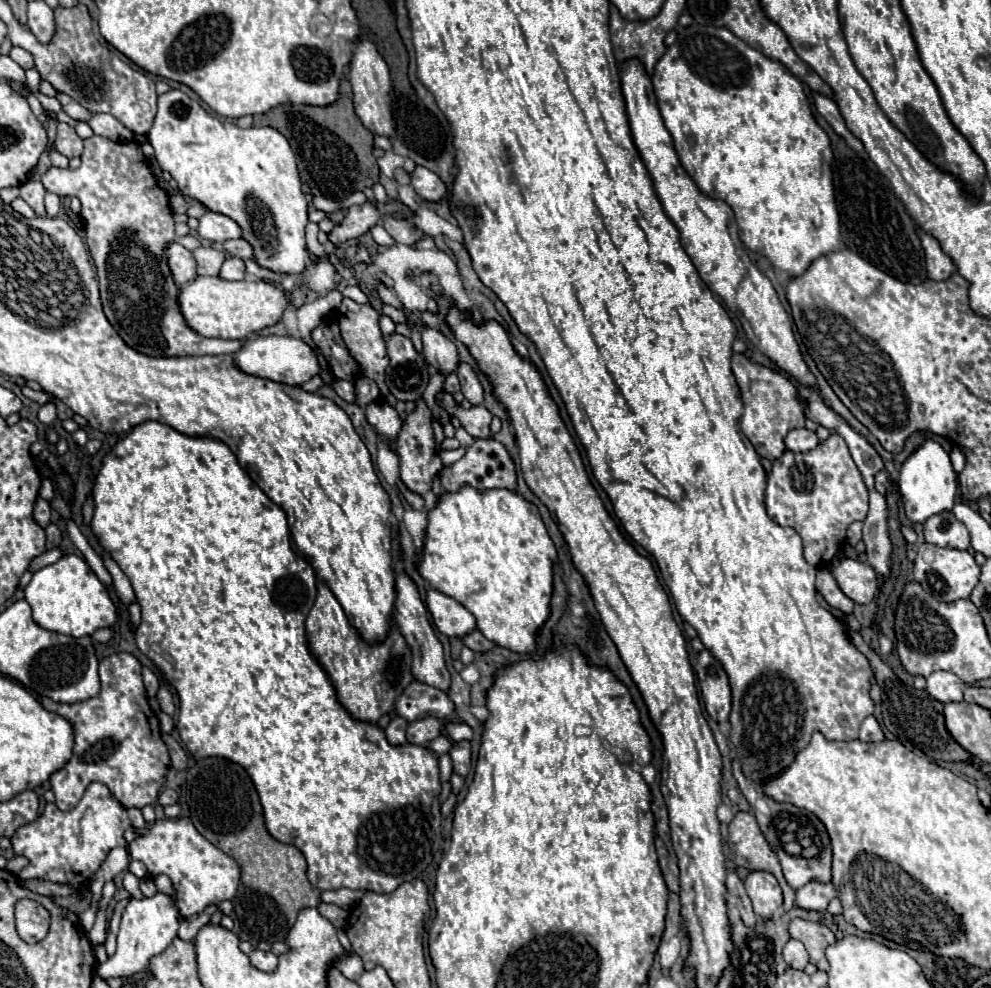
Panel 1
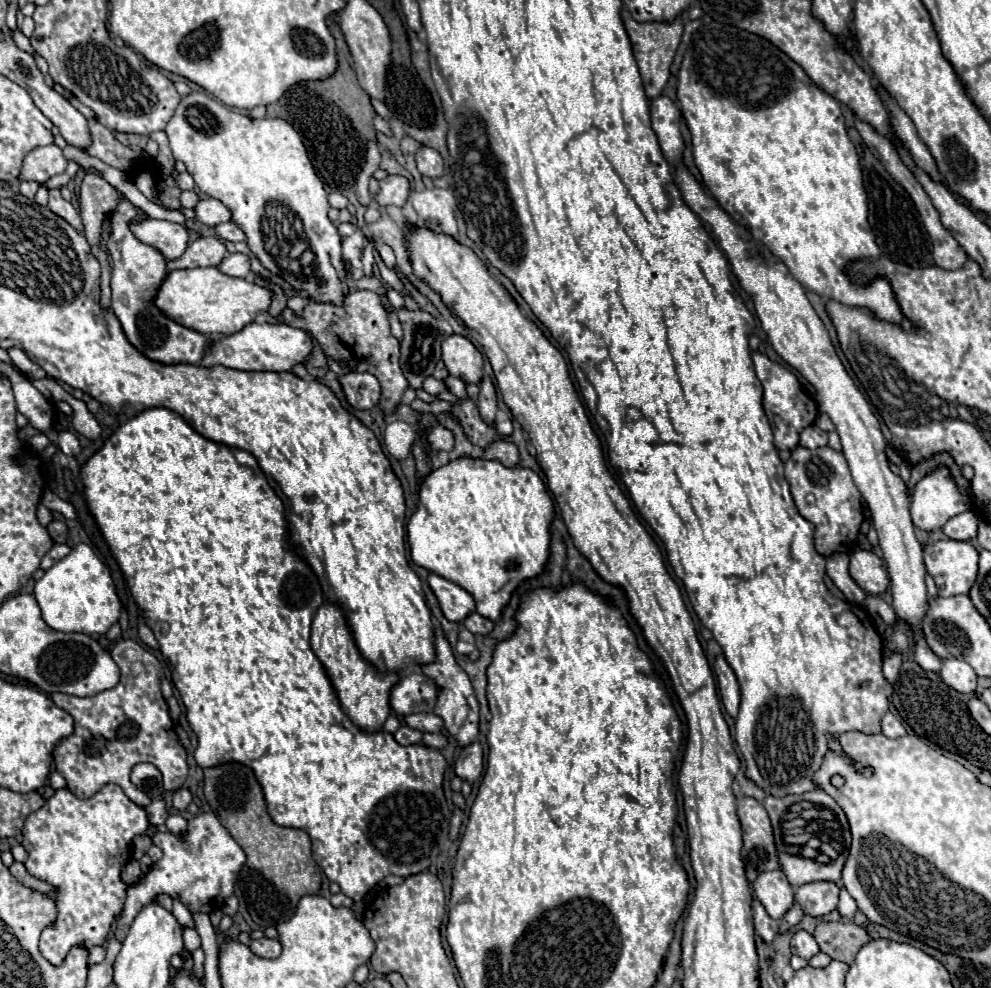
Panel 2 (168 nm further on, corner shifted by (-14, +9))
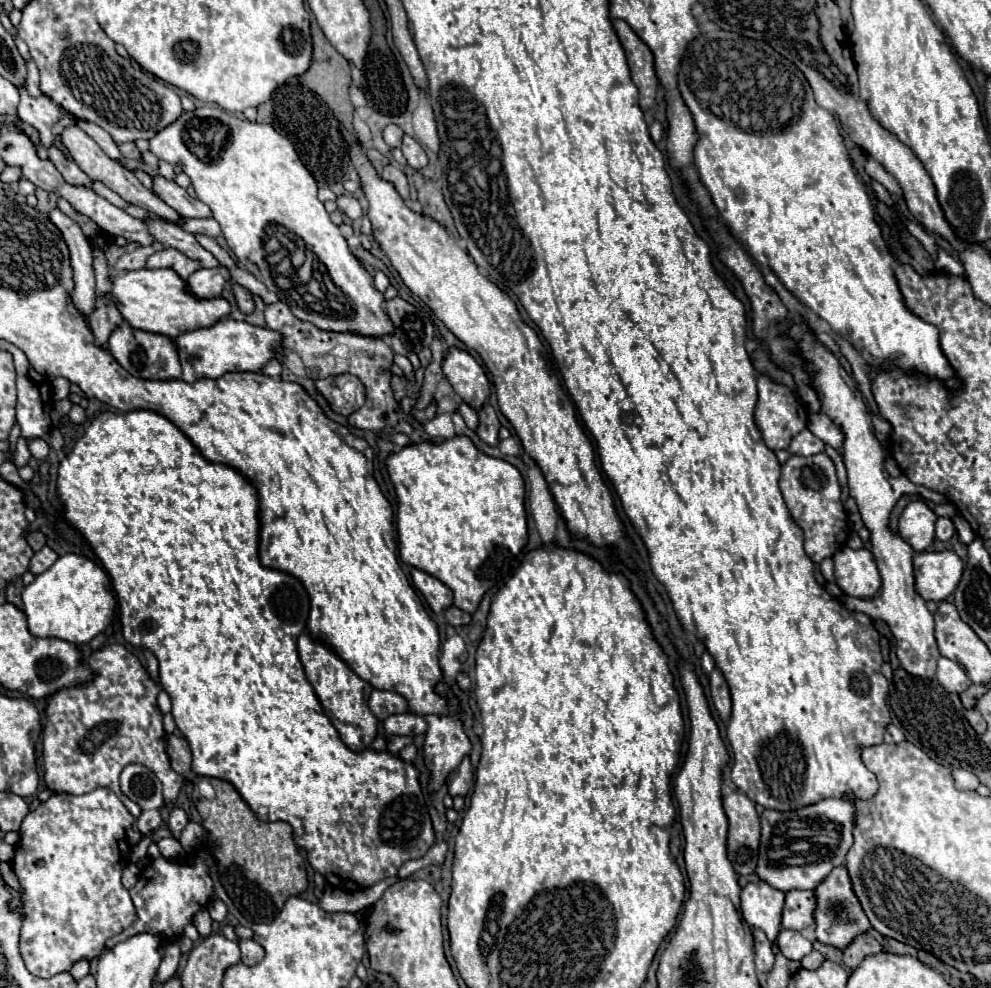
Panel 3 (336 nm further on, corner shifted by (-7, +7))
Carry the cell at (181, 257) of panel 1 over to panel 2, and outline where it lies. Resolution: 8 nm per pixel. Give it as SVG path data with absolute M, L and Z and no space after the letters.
M144 218L138 222L130 222L130 230L140 242L154 246L168 260L182 256L184 248L188 248L188 230L182 224L174 224L168 220Z

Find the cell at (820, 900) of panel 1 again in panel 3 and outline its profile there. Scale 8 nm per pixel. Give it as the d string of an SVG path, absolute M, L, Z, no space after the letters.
M789 890L785 894L785 908L783 908L783 928L789 930L805 930L813 926L813 890Z

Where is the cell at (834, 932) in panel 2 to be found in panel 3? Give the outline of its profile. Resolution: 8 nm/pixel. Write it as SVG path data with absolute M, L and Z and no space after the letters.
M859 934L849 946L845 946L845 950L841 950L843 952L843 964L853 970L853 968L857 968L861 964L861 960L865 956L881 952L881 950L883 950L883 946L873 936Z

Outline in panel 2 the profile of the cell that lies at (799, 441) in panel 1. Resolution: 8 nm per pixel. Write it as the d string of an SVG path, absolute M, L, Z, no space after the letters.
M808 426L800 434L800 446L804 446L804 448L816 450L816 448L822 448L826 444L828 444L828 434L824 430L820 430L818 426Z

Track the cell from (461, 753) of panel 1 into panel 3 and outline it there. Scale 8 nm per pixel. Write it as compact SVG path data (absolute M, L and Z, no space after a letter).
M465 756L461 760L461 764L457 766L457 770L453 770L453 774L449 774L447 788L449 788L451 796L467 796L471 786L473 786L473 766L469 762L469 756Z

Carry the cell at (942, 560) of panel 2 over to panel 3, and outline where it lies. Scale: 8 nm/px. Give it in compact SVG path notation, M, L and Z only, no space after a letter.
M917 552L913 556L915 588L923 600L941 602L953 594L963 574L963 560L951 552Z

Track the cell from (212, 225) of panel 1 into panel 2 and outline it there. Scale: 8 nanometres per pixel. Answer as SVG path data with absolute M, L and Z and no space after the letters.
M212 198L198 200L198 204L194 206L194 212L196 212L196 220L200 220L202 224L208 224L208 226L216 226L216 224L230 220L228 208L224 208L224 204L220 204L218 200L212 200Z

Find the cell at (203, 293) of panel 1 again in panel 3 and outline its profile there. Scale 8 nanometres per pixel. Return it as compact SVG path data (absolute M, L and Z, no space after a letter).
M133 270L125 272L119 278L111 278L111 282L111 294L121 316L133 328L145 332L157 332L177 338L177 334L183 334L185 330L197 330L197 326L213 326L213 322L219 322L223 316L231 314L231 304L227 298L197 298L189 292L187 282L183 278L177 278L175 270Z

